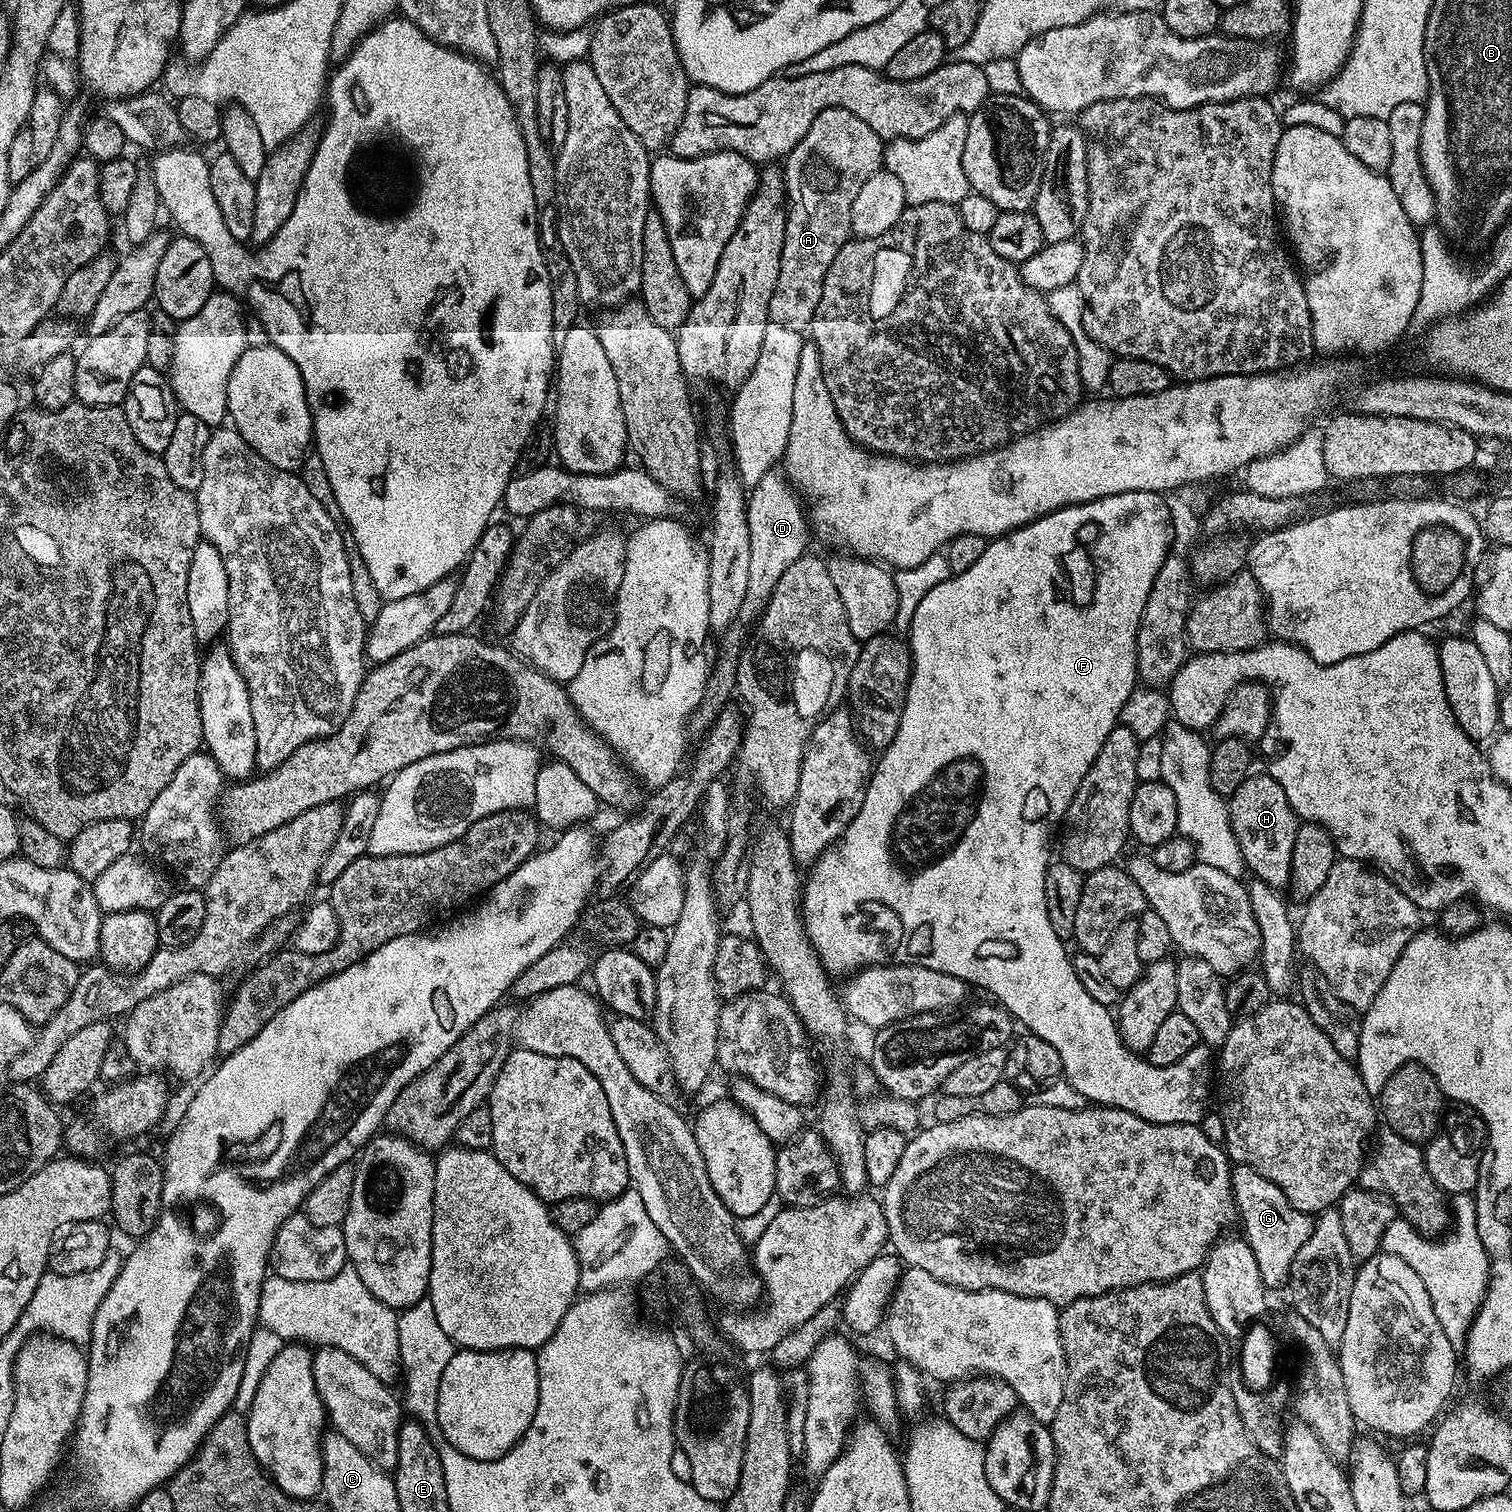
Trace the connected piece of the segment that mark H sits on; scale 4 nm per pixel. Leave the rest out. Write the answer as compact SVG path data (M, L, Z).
M1267 774L1256 775L1246 777L1242 786L1238 786L1238 790L1234 790L1228 800L1230 826L1234 830L1234 838L1238 838L1247 871L1272 888L1284 890L1289 887L1288 879L1292 869L1290 858L1294 854L1298 817L1286 798L1286 790L1278 786L1274 777Z

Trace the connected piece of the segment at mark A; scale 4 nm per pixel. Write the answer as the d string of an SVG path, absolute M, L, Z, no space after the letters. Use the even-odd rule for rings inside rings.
M831 108L822 110L818 118L814 118L814 126L794 146L794 150L782 164L784 173L784 190L788 205L786 218L786 242L782 242L782 262L778 266L778 282L774 286L774 294L770 298L768 318L778 326L790 326L790 330L803 333L811 325L814 314L818 310L818 298L822 298L822 282L826 282L826 270L830 270L830 262L842 250L842 246L852 236L850 210L854 206L854 198L858 190L862 190L866 178L881 171L884 162L886 144L881 140L862 118L858 118L850 110Z

